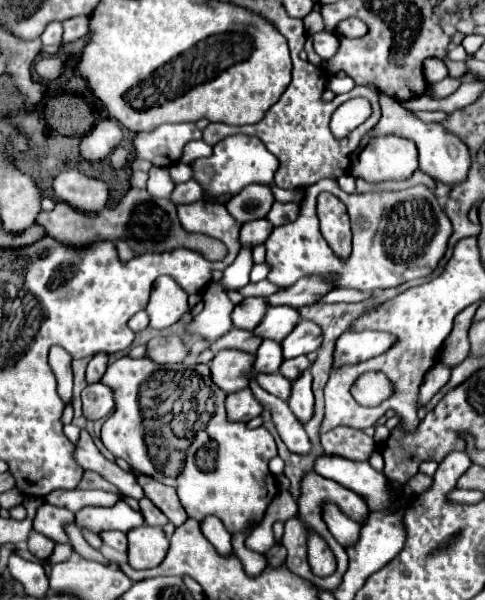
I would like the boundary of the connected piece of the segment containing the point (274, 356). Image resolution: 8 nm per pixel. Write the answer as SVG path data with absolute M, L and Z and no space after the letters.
M264 340L256 352L254 370L264 372L264 374L272 374L272 372L278 372L282 362L284 362L284 358L282 358L280 344L274 340Z

